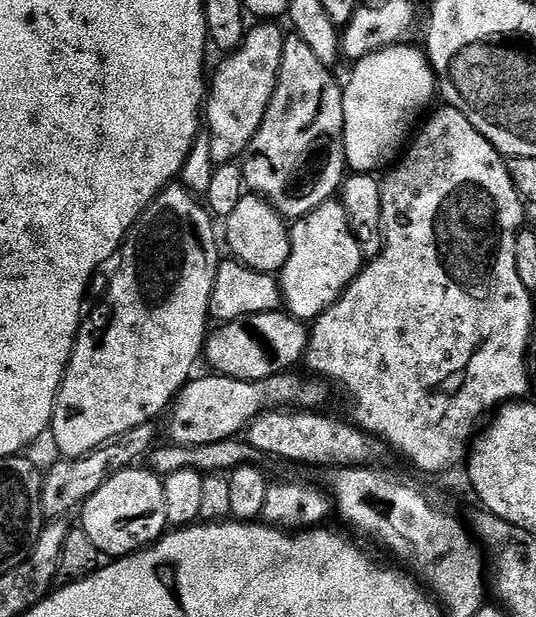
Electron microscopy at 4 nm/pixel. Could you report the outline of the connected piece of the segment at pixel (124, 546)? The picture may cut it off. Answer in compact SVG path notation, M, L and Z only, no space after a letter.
M148 468L140 469L123 470L110 476L110 480L106 480L106 484L102 484L98 492L94 492L94 496L85 500L78 514L79 525L86 536L94 540L101 555L112 560L125 558L128 554L151 546L160 541L169 529L161 475Z

